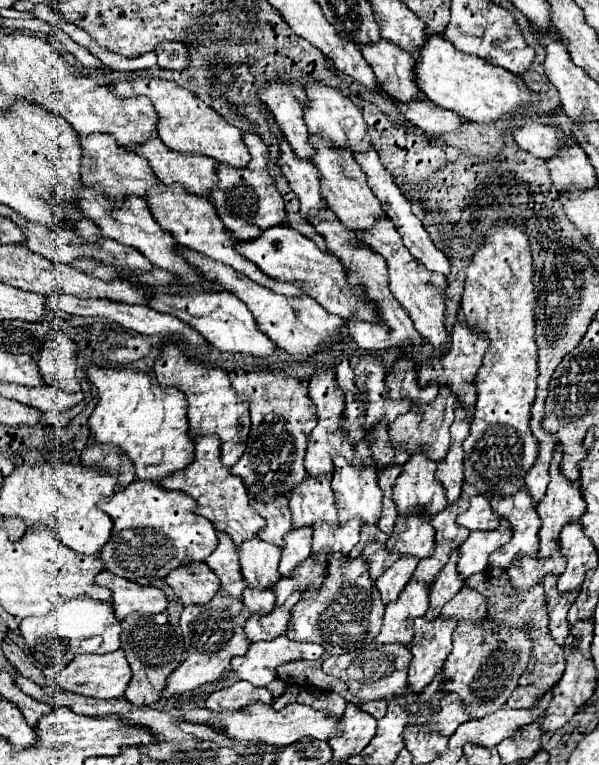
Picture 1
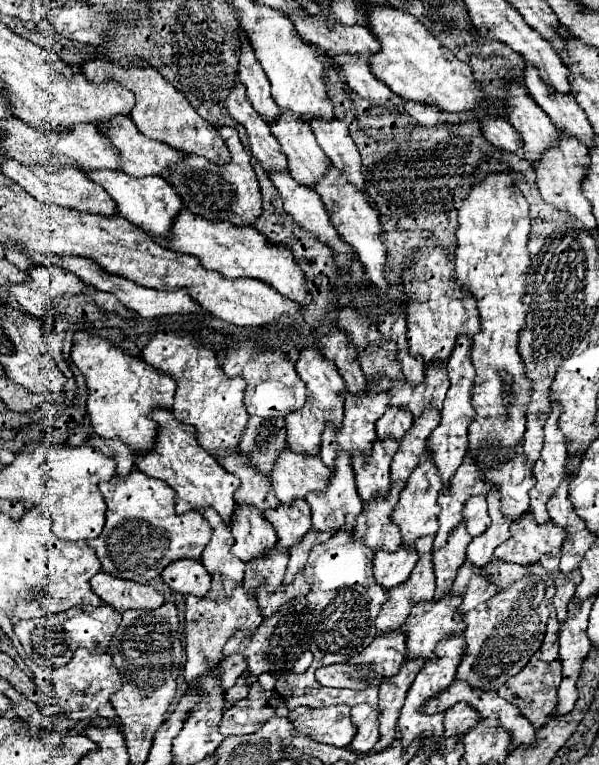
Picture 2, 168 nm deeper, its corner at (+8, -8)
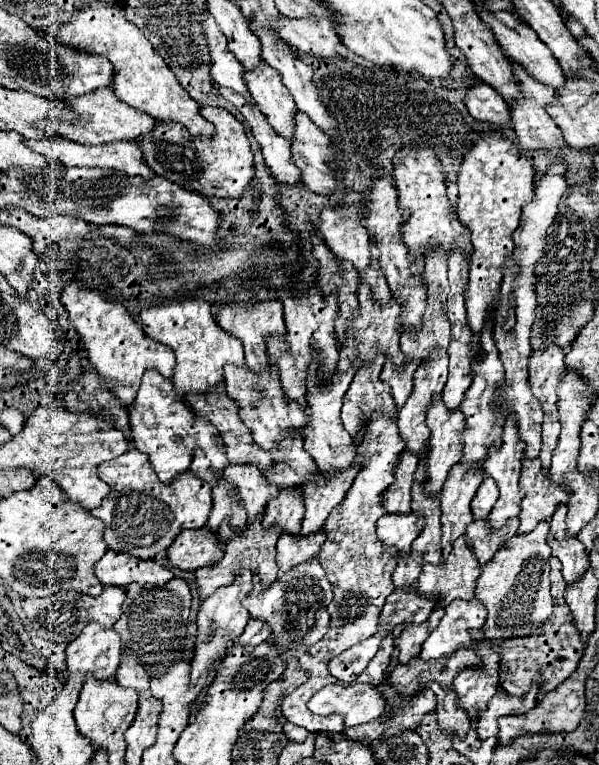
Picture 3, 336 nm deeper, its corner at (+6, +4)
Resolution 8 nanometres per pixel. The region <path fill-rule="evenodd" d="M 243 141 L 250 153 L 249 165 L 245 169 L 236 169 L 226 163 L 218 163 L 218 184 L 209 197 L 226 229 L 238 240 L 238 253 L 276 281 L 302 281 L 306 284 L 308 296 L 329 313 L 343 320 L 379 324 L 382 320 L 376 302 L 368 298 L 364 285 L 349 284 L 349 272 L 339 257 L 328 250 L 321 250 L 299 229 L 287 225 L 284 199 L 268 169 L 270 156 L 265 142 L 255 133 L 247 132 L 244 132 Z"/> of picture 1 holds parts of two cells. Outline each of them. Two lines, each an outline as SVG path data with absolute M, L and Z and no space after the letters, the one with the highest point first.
M244 132L243 141L248 147L251 161L245 169L236 169L226 163L217 164L218 184L211 192L211 203L217 210L218 217L226 229L238 241L254 241L267 229L275 226L286 226L288 214L282 195L277 190L268 166L270 163L269 150L261 137L255 133Z
M275 226L265 230L254 241L238 241L238 253L257 265L262 273L276 281L302 281L306 292L321 307L342 317L343 320L366 321L379 324L382 320L376 302L368 298L362 284L349 284L349 272L337 255L328 250L321 250L311 238L301 234L299 229L286 226Z

